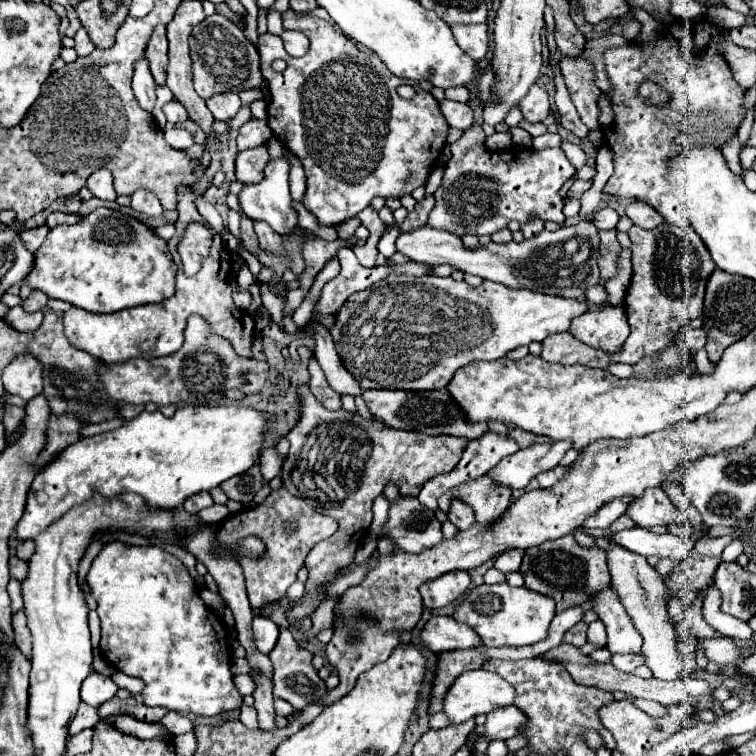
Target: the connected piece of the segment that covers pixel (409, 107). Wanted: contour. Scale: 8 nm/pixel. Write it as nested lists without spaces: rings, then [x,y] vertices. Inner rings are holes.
[[[316,8],[310,14],[286,10],[282,14],[282,20],[286,30],[300,30],[308,36],[308,54],[302,58],[290,56],[282,44],[282,38],[268,32],[260,34],[258,52],[262,58],[262,74],[270,90],[268,126],[272,128],[272,134],[282,142],[282,146],[300,158],[306,170],[308,186],[304,206],[320,220],[320,224],[336,226],[356,216],[376,196],[384,200],[400,200],[402,196],[412,194],[426,182],[432,172],[434,160],[440,154],[440,148],[446,146],[450,126],[440,112],[438,100],[430,92],[422,90],[418,82],[414,86],[416,96],[412,100],[400,98],[396,94],[396,88],[400,84],[406,84],[408,80],[390,74],[384,62],[380,62],[380,58],[372,54],[372,50],[360,46],[358,42],[352,42],[352,38],[348,38],[334,22],[330,22],[324,8]],[[278,58],[284,58],[288,62],[288,68],[284,72],[272,70],[272,62]],[[410,172],[414,174],[412,178],[408,178]]]

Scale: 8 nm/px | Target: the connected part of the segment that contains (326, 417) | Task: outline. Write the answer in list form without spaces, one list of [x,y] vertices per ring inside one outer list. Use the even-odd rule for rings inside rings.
[[[306,384],[298,388],[298,402],[300,418],[286,436],[290,440],[290,450],[282,466],[282,484],[290,494],[302,498],[316,512],[332,516],[338,522],[338,532],[316,544],[308,554],[304,564],[308,568],[306,590],[310,596],[286,614],[290,624],[310,616],[318,604],[314,596],[316,586],[328,582],[328,578],[334,578],[340,568],[354,560],[356,550],[370,530],[372,502],[384,492],[384,488],[394,484],[402,496],[416,498],[420,494],[420,486],[424,486],[428,478],[454,470],[468,444],[466,438],[418,434],[412,430],[386,426],[376,418],[366,420],[358,412],[348,412],[342,408],[328,410],[314,398],[310,386]]]

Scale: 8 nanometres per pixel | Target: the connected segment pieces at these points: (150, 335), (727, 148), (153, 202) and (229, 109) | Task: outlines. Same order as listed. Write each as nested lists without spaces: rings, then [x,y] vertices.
[[[214,234],[212,250],[210,250],[210,256],[204,260],[202,270],[190,278],[184,276],[182,270],[178,270],[176,292],[164,304],[146,304],[146,306],[120,310],[114,314],[94,314],[94,312],[86,312],[82,308],[72,306],[62,316],[64,334],[72,346],[92,354],[94,358],[102,362],[126,362],[140,356],[158,358],[158,356],[168,356],[182,346],[184,342],[182,332],[186,326],[186,318],[192,312],[198,312],[216,328],[220,336],[232,342],[234,350],[240,356],[252,356],[252,338],[254,338],[256,326],[252,318],[246,318],[242,310],[234,308],[228,274],[230,274],[230,254],[222,238]]]
[[[734,134],[726,144],[724,144],[724,148],[722,148],[722,154],[724,154],[724,158],[726,158],[726,164],[728,164],[728,168],[732,170],[732,172],[738,172],[740,174],[740,160],[738,160],[738,154],[740,154],[740,150],[742,150],[742,146],[740,146],[740,142],[738,142],[738,134]]]
[[[136,190],[136,194],[132,194],[132,208],[148,216],[160,216],[164,212],[160,200],[150,190]]]
[[[234,92],[214,94],[212,98],[206,100],[206,104],[216,120],[230,120],[240,110],[240,98]]]

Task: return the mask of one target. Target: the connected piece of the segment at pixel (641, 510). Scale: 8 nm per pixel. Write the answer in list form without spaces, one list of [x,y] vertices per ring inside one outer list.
[[[650,488],[642,496],[634,498],[626,508],[626,516],[640,528],[652,528],[656,524],[670,522],[696,526],[674,508],[674,504],[670,502],[670,498],[662,488]]]

